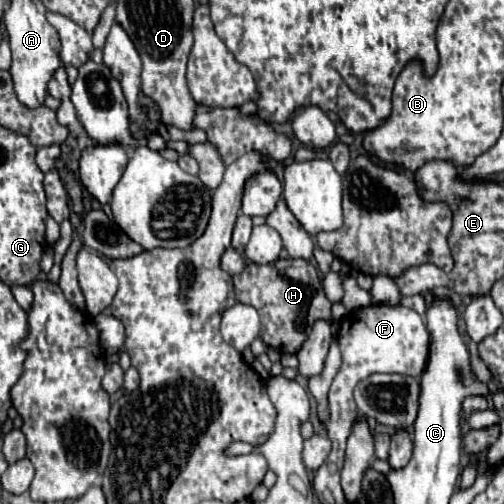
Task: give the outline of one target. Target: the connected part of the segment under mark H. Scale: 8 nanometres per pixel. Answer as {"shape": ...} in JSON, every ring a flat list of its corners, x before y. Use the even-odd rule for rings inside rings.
{"shape":[[277,259,275,263,247,263,243,273,233,275,235,297,251,305,261,317,261,339,279,353,297,353,315,319,331,321,331,301,325,297,317,269,305,259]]}

